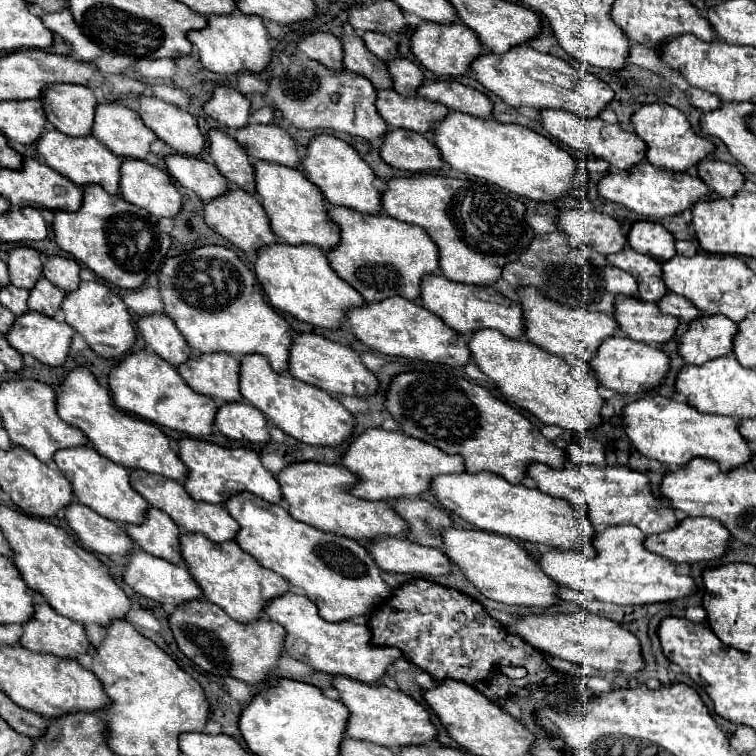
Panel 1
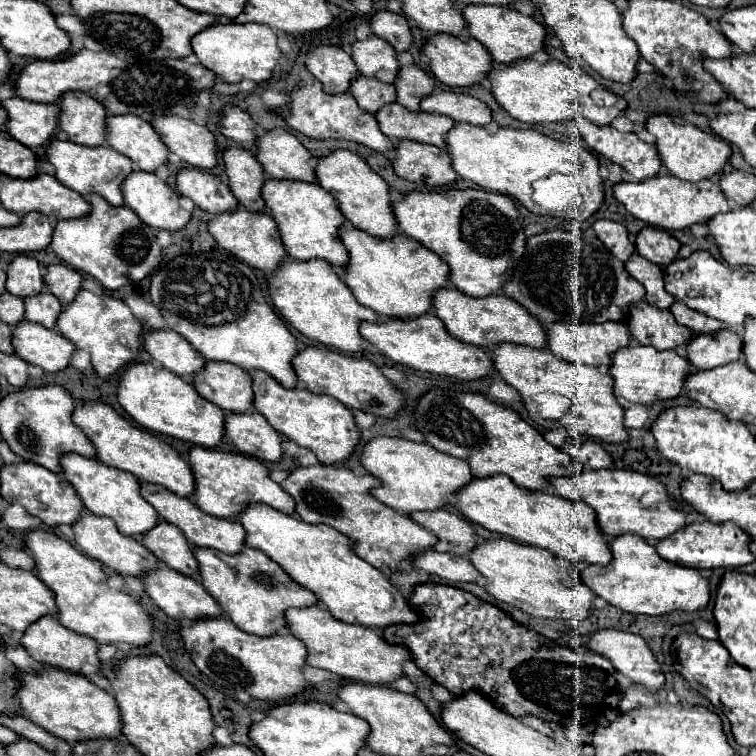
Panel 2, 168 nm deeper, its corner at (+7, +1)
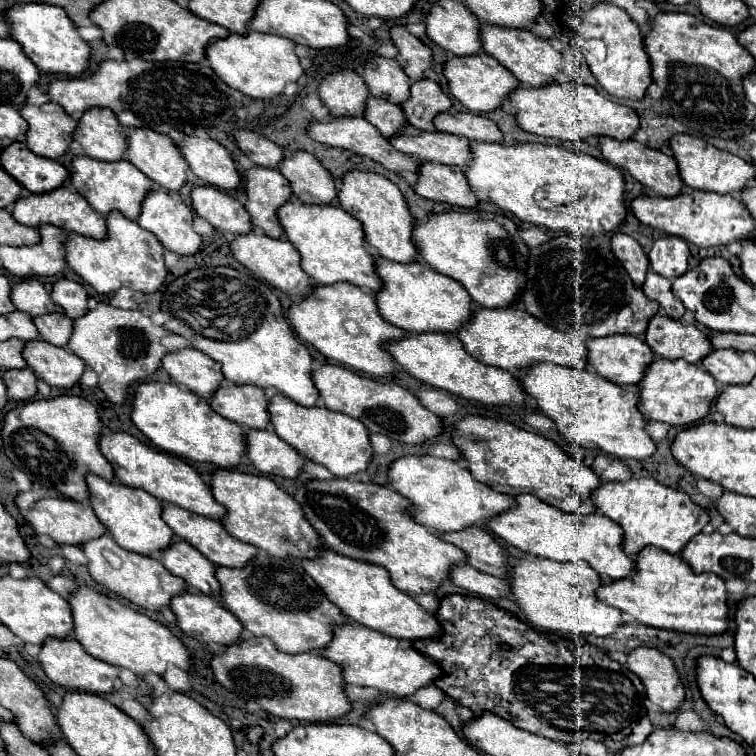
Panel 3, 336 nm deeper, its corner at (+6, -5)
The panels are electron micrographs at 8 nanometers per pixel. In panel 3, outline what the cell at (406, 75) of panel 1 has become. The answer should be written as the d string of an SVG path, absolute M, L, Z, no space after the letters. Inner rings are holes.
M423 78L411 84L411 96L401 102L401 108L409 124L421 130L435 130L433 118L439 112L447 112L451 108L451 100L433 80Z

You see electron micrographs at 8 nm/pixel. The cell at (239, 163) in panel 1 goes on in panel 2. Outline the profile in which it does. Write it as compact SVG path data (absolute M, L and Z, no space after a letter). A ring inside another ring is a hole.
M228 148L224 152L224 166L230 178L230 190L236 194L238 202L250 212L266 212L262 200L266 174L256 156L244 148Z

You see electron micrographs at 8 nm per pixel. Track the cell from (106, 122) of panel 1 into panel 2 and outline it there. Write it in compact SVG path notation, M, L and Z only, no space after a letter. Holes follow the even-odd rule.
M122 114L110 116L108 126L108 144L120 154L128 156L138 170L154 172L158 166L168 162L168 148L154 132L152 124L140 116Z

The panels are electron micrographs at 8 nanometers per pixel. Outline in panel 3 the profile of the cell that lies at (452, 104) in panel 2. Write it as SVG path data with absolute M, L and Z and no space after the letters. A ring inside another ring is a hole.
M441 112L441 114L437 114L433 124L441 132L467 136L469 140L479 140L479 142L501 142L503 140L503 134L497 128L497 124L483 114Z

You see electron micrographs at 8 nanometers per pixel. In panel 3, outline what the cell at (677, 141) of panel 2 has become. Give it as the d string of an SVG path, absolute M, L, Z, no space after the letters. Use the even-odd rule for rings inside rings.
M675 134L669 140L669 146L671 146L673 158L679 166L679 176L685 182L685 186L689 186L689 188L709 190L709 192L717 192L717 194L729 194L729 192L743 190L745 182L755 176L755 168L749 162L745 162L743 158L739 158L731 152L719 150L697 136Z

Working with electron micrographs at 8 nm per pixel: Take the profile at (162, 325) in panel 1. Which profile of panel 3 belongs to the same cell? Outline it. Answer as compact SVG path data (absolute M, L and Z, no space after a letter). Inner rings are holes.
M195 348L167 352L161 364L177 384L185 384L203 398L211 398L213 390L217 390L223 380L221 366Z

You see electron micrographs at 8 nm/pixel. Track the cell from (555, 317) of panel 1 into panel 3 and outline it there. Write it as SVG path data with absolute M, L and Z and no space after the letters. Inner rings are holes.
M613 334L603 338L589 338L587 340L587 366L593 368L597 374L609 378L617 384L637 384L647 368L647 364L653 362L653 352L647 346L647 342L633 334Z

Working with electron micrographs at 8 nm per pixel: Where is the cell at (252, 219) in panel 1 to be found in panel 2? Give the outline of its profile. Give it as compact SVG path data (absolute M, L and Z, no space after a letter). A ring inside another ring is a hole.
M238 206L238 210L234 210L234 212L214 216L214 220L210 220L210 224L208 224L208 232L214 236L214 240L218 242L220 248L228 250L230 254L234 254L238 260L246 262L248 266L254 266L254 268L260 268L266 272L276 272L280 262L286 260L286 256L288 256L286 248L282 244L282 238L280 238L280 230L270 214L248 212L246 208Z

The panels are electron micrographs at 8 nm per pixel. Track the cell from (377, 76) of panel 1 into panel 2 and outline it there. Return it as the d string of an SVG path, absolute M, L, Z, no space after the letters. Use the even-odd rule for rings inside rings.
M356 78L350 86L350 92L360 108L368 114L376 114L376 110L380 110L382 106L396 102L396 88L374 78Z

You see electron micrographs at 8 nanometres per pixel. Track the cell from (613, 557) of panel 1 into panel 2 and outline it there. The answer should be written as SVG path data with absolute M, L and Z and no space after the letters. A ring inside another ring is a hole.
M624 534L624 538L614 538L610 542L610 550L614 554L610 570L586 570L582 572L582 580L594 594L608 600L612 606L630 614L646 616L662 616L674 610L696 612L708 606L710 584L698 568L688 568L664 560L648 540L636 534Z

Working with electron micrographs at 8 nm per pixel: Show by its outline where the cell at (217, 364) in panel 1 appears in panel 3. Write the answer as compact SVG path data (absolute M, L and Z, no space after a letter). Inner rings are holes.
M223 384L213 392L209 398L211 408L217 414L225 416L231 422L237 422L243 428L267 428L269 414L267 414L267 394L259 386L235 386Z

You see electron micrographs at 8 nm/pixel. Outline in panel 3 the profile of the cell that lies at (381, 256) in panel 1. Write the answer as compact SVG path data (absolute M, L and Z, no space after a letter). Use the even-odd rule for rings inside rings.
M375 256L375 272L381 278L381 288L375 292L379 314L405 332L455 332L471 318L471 298L467 290L457 280L435 272L423 260L401 264Z

